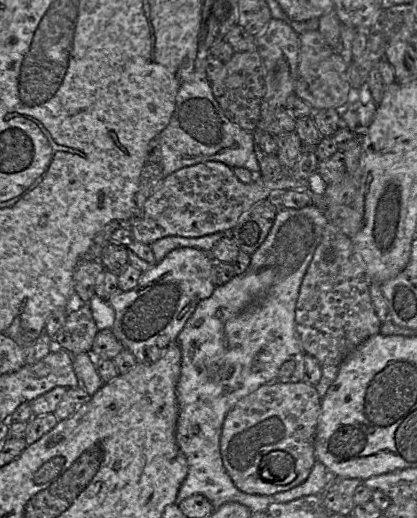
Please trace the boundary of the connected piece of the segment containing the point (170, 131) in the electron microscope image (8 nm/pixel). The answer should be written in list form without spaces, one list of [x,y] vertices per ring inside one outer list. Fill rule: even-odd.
[[[198,42],[193,74],[180,86],[169,124],[158,136],[164,177],[183,167],[207,161],[218,161],[230,168],[243,167],[252,173],[259,173],[260,164],[254,152],[253,131],[246,131],[230,121],[214,97],[205,71],[209,56],[209,49],[204,43]]]

